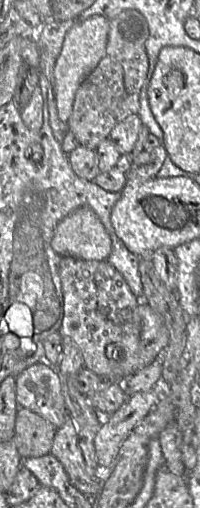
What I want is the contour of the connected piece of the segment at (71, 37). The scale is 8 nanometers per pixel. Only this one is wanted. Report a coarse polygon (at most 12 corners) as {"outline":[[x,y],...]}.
{"outline":[[110,19],[74,21],[53,68],[59,119],[106,52]]}

